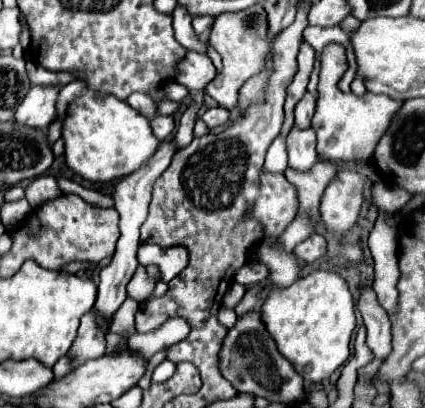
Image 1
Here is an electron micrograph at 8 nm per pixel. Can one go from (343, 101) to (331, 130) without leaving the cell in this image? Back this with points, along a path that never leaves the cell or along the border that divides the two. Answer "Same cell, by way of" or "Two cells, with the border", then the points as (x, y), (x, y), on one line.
Same cell, by way of (334, 113)

